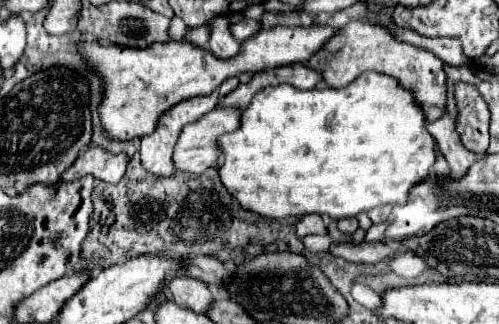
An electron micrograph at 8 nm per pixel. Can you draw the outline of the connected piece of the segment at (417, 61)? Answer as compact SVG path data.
M349 20L317 54L311 56L309 66L315 66L315 70L321 70L323 80L333 88L347 86L365 70L375 70L375 72L393 76L405 88L411 88L415 92L415 98L425 110L425 116L429 122L441 118L447 110L447 80L445 80L443 60L431 54L429 50L421 50L417 46L399 42L387 30L371 26L367 22Z

